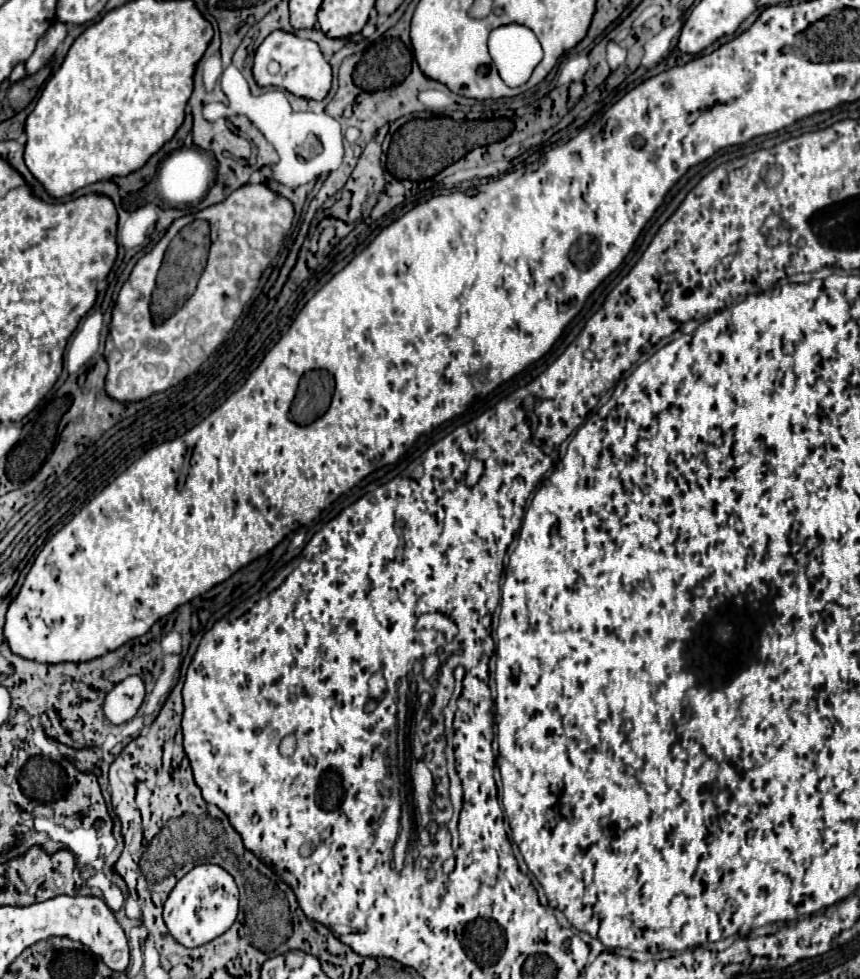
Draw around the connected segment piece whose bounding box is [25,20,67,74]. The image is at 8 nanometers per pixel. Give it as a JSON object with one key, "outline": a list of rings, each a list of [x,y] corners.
{"outline":[[[55,20],[53,26],[39,38],[35,52],[33,52],[31,58],[25,62],[25,64],[27,64],[27,72],[29,72],[29,74],[35,74],[35,72],[55,54],[57,46],[65,40],[65,36],[67,36],[67,26],[65,26],[65,22],[57,22],[57,20]]]}

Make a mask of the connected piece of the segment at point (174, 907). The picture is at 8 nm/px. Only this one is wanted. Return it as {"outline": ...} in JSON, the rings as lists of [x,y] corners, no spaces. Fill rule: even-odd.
{"outline":[[[215,864],[195,866],[189,870],[171,890],[163,906],[163,922],[167,924],[171,936],[187,946],[203,946],[231,928],[239,910],[239,889],[233,876]]]}

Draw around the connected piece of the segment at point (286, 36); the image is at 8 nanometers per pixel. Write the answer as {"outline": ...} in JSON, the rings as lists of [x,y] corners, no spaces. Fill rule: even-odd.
{"outline":[[[283,30],[271,32],[265,38],[265,42],[257,48],[255,64],[253,64],[253,76],[255,76],[259,86],[285,88],[291,94],[301,96],[301,98],[309,98],[309,100],[323,100],[329,94],[331,80],[333,80],[331,66],[325,60],[325,56],[321,54],[319,46],[315,42],[311,42],[311,40],[297,38],[295,34],[289,34],[289,32],[283,32]],[[271,60],[279,62],[279,66],[281,66],[279,74],[275,74],[275,76],[267,72],[267,66],[269,66]]]}

